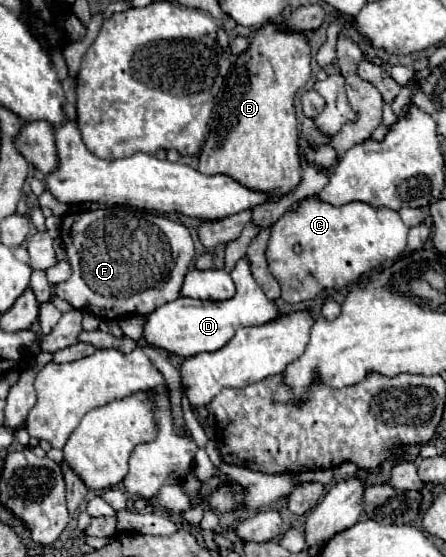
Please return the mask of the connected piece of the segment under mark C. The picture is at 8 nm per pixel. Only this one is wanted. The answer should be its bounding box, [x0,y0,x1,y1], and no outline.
[267,195,409,303]

